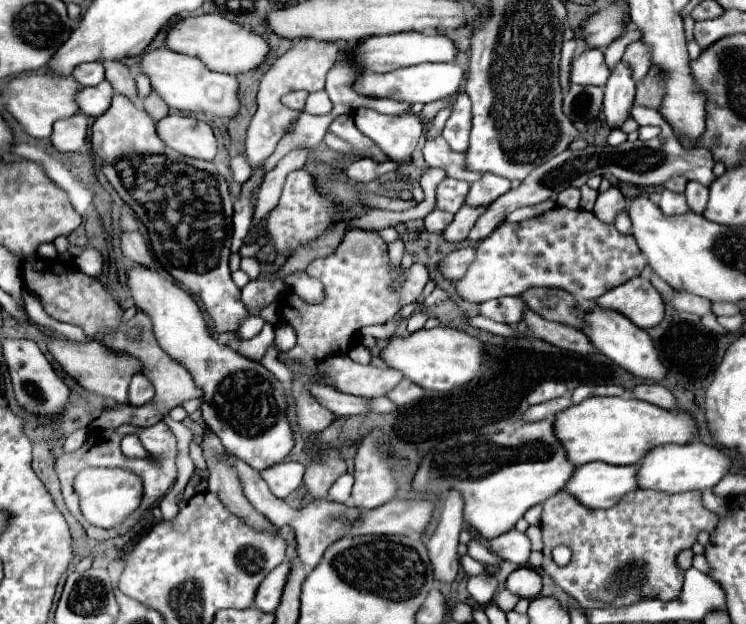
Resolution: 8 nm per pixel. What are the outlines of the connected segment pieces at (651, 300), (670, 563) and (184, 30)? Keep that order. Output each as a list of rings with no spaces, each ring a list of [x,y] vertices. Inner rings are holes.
[[[642,276],[608,290],[596,300],[596,304],[622,312],[640,328],[658,326],[664,318],[664,302],[660,292]]]
[[[636,490],[626,494],[616,506],[608,510],[584,508],[568,492],[558,492],[542,504],[542,540],[544,540],[544,564],[542,572],[548,574],[564,592],[578,600],[582,608],[608,608],[608,606],[628,606],[642,598],[658,598],[670,602],[680,596],[684,572],[676,564],[678,552],[692,548],[700,530],[712,532],[718,524],[718,516],[704,508],[702,492],[666,494],[656,490]],[[568,546],[572,550],[572,560],[566,566],[558,566],[552,560],[552,548]]]
[[[202,14],[202,16],[192,16],[192,18],[180,20],[168,32],[166,46],[172,48],[174,52],[196,56],[196,58],[204,60],[204,64],[210,70],[226,72],[226,74],[244,74],[244,72],[258,68],[266,60],[268,50],[270,50],[268,42],[260,34],[256,34],[236,22],[230,22],[218,14]]]

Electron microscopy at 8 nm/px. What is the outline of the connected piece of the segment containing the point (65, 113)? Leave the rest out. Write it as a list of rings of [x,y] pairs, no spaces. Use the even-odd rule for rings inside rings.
[[[26,74],[10,80],[10,84],[2,92],[2,100],[6,110],[18,120],[18,124],[34,138],[50,138],[52,126],[60,118],[70,118],[80,112],[76,104],[76,94],[82,86],[72,78],[60,78],[52,74]]]

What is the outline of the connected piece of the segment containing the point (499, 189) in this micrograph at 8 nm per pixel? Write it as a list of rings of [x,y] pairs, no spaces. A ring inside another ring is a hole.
[[[486,172],[476,184],[472,184],[466,204],[470,206],[484,206],[484,204],[492,204],[498,196],[502,196],[504,192],[510,190],[510,182],[504,180],[502,176],[496,176],[492,172]]]

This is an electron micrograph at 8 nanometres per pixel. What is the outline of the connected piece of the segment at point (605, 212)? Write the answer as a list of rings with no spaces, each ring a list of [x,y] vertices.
[[[612,186],[608,192],[602,192],[598,194],[598,200],[596,200],[596,206],[594,206],[594,214],[604,220],[606,224],[614,224],[616,216],[626,210],[626,200],[622,196],[622,192]]]

